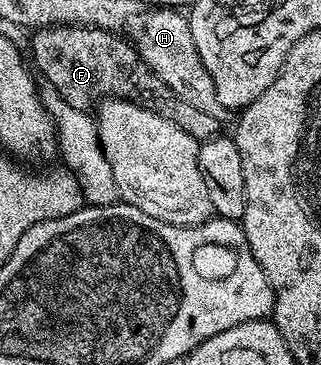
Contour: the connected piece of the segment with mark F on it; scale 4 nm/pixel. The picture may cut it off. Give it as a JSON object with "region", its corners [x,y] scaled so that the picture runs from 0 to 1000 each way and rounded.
{"region":[[[156,68],[131,74],[100,93],[87,142],[103,145],[106,170],[100,167],[100,175],[109,189],[109,175],[115,175],[112,197],[125,208],[159,216],[159,227],[171,227],[171,249],[184,249],[184,260],[196,260],[196,271],[209,271],[209,282],[221,282],[221,293],[274,301],[330,271],[405,277],[424,288],[449,288],[511,310],[520,326],[533,326],[558,348],[570,348],[570,359],[583,359],[583,370],[595,370],[620,392],[648,375],[679,373],[679,323],[645,315],[645,304],[620,304],[551,268],[508,227],[508,216],[483,208],[470,184],[458,173],[445,173],[445,162],[427,148],[411,121],[393,104],[386,112],[361,88],[249,68]]]}

